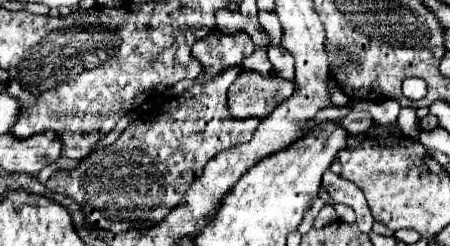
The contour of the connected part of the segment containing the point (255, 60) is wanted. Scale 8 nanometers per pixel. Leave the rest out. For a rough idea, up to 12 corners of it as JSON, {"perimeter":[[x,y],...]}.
{"perimeter":[[257,46],[242,67],[274,76],[266,46]]}

